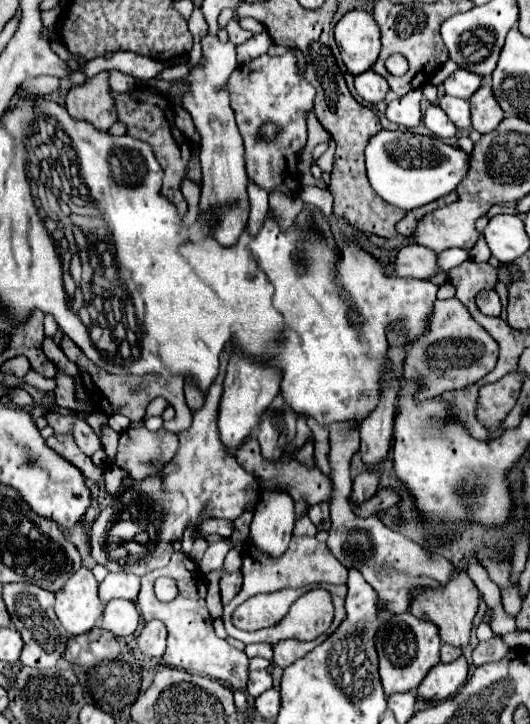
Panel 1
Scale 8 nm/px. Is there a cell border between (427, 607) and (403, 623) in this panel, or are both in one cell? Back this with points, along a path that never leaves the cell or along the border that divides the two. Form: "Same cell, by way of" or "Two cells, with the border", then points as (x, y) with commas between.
Two cells, with the border (409, 611), (411, 614), (413, 614), (413, 616), (416, 616), (417, 618), (435, 624), (435, 626), (439, 629), (440, 639), (442, 643)

